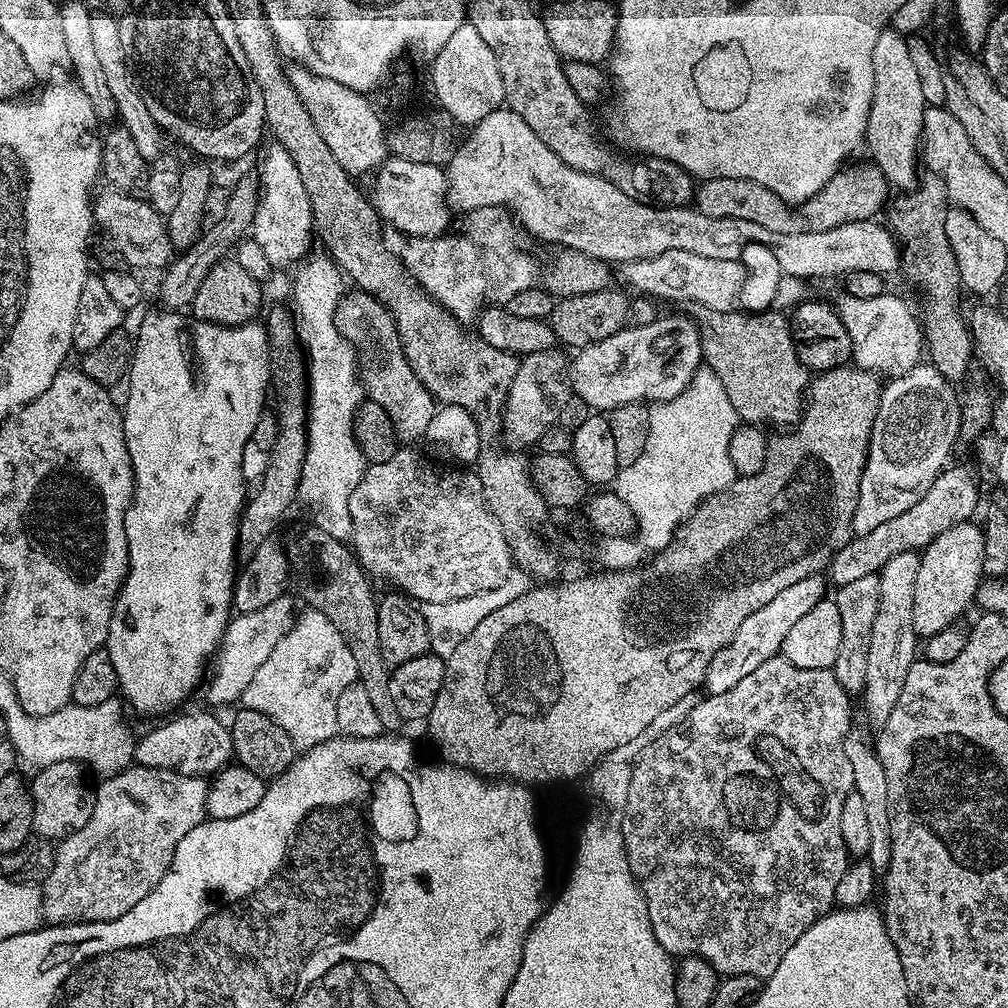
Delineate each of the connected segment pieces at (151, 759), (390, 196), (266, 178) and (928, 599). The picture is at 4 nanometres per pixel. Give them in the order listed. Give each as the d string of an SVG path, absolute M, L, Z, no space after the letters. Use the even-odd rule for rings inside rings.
M208 712L180 716L152 728L136 741L133 758L139 767L181 772L183 776L211 777L229 767L233 759L232 733L229 725ZM212 772L212 773L211 773ZM209 775L209 776L208 776Z
M389 155L380 165L376 176L376 193L371 193L373 205L382 209L382 216L405 237L442 236L449 231L446 203L447 181L445 171L434 162L419 164L406 158ZM381 204L381 205L380 205ZM384 207L384 208L383 208Z
M269 144L264 154L264 165L258 171L260 201L252 219L250 236L262 250L262 254L266 254L269 265L295 265L300 262L295 260L300 260L307 254L312 240L314 244L312 203L306 194L306 186L302 186L302 177L290 159L290 154L286 154L281 144Z
M971 519L960 525L950 526L948 530L938 534L929 545L926 545L919 553L920 565L918 566L917 582L914 585L914 610L913 626L917 637L927 638L939 631L957 623L959 617L973 607L976 599L976 591L985 579L984 574L984 535L985 529L974 524Z

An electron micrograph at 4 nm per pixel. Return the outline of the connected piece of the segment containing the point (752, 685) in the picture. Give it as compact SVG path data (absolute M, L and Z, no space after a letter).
M777 654L766 662L762 662L762 666L758 666L758 670L746 674L746 678L742 678L742 682L738 682L738 686L733 686L732 689L726 690L726 694L718 694L717 696L705 695L703 699L698 701L680 721L677 719L673 722L670 730L666 730L666 734L662 734L662 738L654 738L654 742L650 742L645 746L640 757L636 759L636 763L632 765L630 790L626 794L626 802L622 809L624 817L619 817L618 820L620 833L624 839L624 849L628 855L630 870L636 876L636 883L639 884L640 891L644 893L644 901L648 907L648 917L652 923L654 938L669 956L704 960L705 963L711 966L713 972L721 977L759 976L767 978L774 974L774 970L778 970L778 962L782 962L786 950L790 950L790 946L794 946L794 942L798 942L798 938L802 938L804 931L833 907L836 891L838 890L838 881L841 880L842 874L846 874L850 863L850 853L847 846L842 842L841 829L842 802L846 802L848 795L854 791L854 770L850 766L850 758L846 747L850 740L848 731L852 728L852 708L848 705L850 696L838 682L836 673L832 668L799 668L790 663L784 655Z

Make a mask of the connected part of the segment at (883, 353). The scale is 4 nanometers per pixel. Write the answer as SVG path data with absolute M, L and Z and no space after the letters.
M840 294L834 304L846 326L846 332L850 334L852 356L857 365L895 378L905 376L911 368L921 363L920 351L923 353L926 348L922 324L917 315L915 318L908 309L906 301L891 294L878 298L856 298Z

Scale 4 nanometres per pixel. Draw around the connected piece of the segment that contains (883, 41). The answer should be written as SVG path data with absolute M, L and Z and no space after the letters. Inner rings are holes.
M889 26L884 29L882 34L878 34L878 43L874 46L874 98L870 102L870 116L866 122L866 148L872 151L871 159L877 168L881 168L884 177L888 179L889 185L900 188L912 188L916 184L916 155L919 157L922 152L922 137L924 134L924 114L926 105L924 103L924 95L922 94L922 81L918 78L918 70L914 67L914 62L910 59L910 50L908 49L908 36L903 32L896 31L895 28Z

